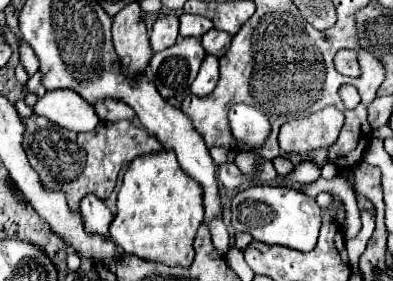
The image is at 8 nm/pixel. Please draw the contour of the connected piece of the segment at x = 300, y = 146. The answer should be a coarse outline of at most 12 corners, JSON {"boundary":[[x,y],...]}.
{"boundary":[[325,107],[279,129],[283,153],[329,149],[343,113]]}

